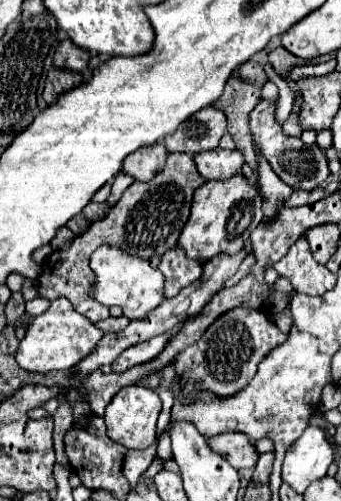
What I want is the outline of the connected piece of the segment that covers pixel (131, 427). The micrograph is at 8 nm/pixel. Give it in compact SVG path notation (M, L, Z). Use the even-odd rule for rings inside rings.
M131 385L121 389L117 397L107 405L105 409L105 425L107 425L107 435L125 445L127 449L147 449L157 441L157 417L161 413L161 397L147 387L141 385Z

